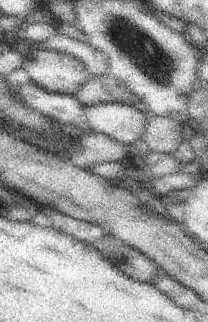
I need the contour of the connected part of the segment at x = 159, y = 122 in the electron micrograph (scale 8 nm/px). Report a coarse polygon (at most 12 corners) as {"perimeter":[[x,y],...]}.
{"perimeter":[[152,116],[142,139],[150,152],[174,154],[184,126]]}

